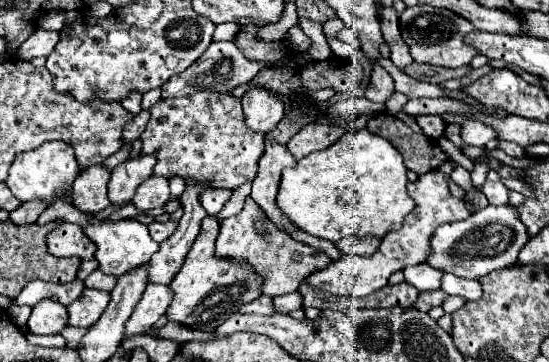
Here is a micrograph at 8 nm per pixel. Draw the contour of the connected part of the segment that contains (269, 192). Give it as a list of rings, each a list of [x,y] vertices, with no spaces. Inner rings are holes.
[[[267,140],[265,152],[259,158],[259,174],[253,180],[253,192],[251,192],[251,198],[257,202],[259,208],[265,210],[269,220],[273,220],[275,224],[281,222],[285,228],[295,228],[295,226],[281,214],[281,210],[277,208],[275,196],[279,190],[279,180],[281,180],[283,168],[289,168],[295,164],[297,164],[297,160],[289,156],[289,150],[285,144]]]

